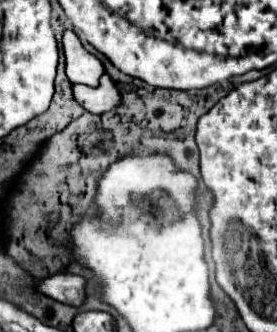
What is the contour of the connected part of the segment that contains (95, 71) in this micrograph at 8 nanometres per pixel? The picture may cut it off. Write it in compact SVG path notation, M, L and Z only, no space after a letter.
M66 31L62 37L64 55L66 55L66 75L72 83L98 85L100 77L106 73L102 61L84 49L82 41L74 31Z

